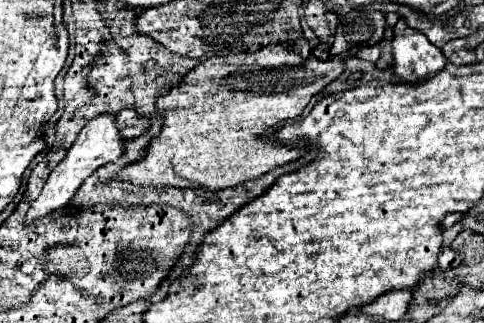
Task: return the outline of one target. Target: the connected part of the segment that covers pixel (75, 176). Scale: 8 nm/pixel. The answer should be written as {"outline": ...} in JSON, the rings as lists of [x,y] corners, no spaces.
{"outline":[[[102,114],[102,116],[94,118],[92,122],[88,122],[88,124],[82,128],[82,132],[78,134],[78,138],[74,140],[74,144],[70,146],[70,150],[68,150],[68,154],[64,156],[64,160],[50,172],[50,176],[48,176],[48,180],[46,180],[46,184],[44,184],[44,190],[40,192],[38,200],[32,202],[32,206],[30,206],[24,222],[26,222],[26,224],[32,224],[34,220],[44,218],[44,216],[48,216],[48,214],[64,208],[64,206],[68,204],[68,200],[74,196],[76,188],[78,188],[96,168],[100,168],[100,166],[104,166],[104,164],[108,164],[108,162],[114,162],[116,158],[122,156],[122,152],[124,152],[124,140],[122,140],[120,134],[118,134],[118,128],[116,128],[116,124],[114,124],[114,116],[112,116],[112,114]]]}

